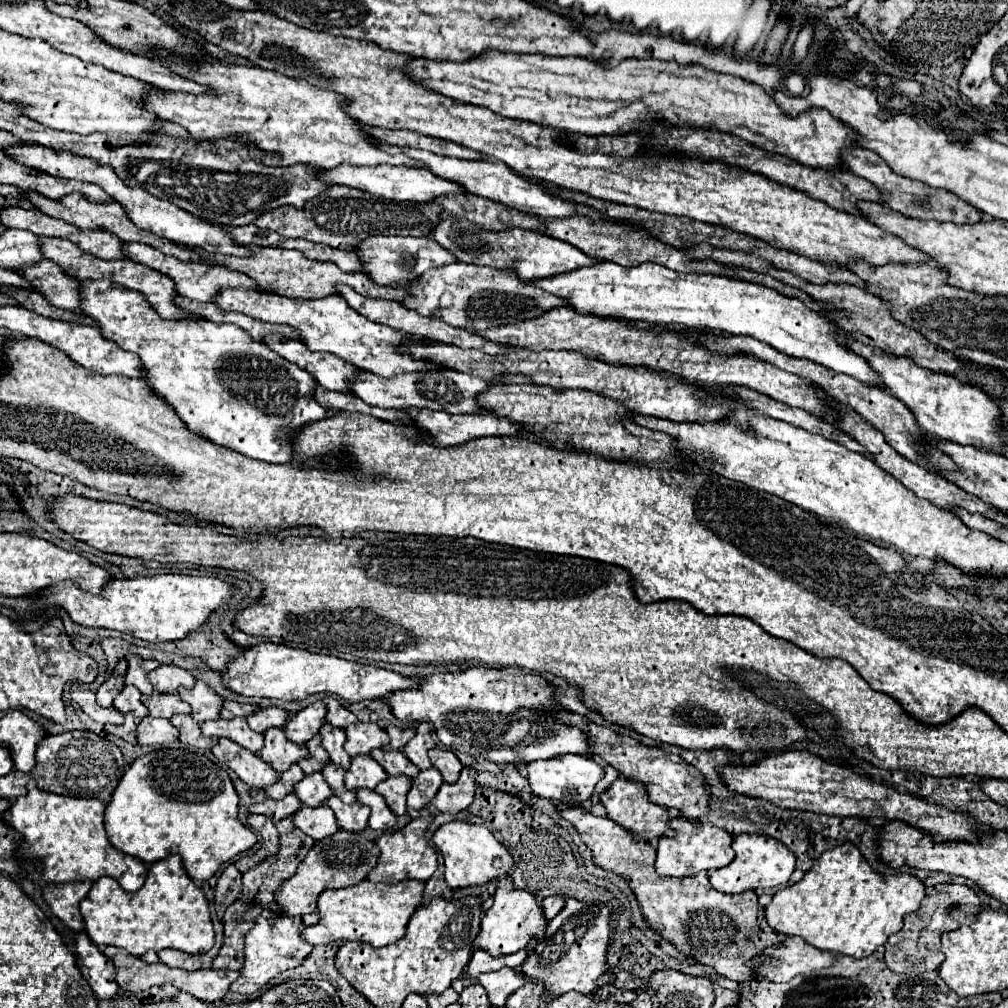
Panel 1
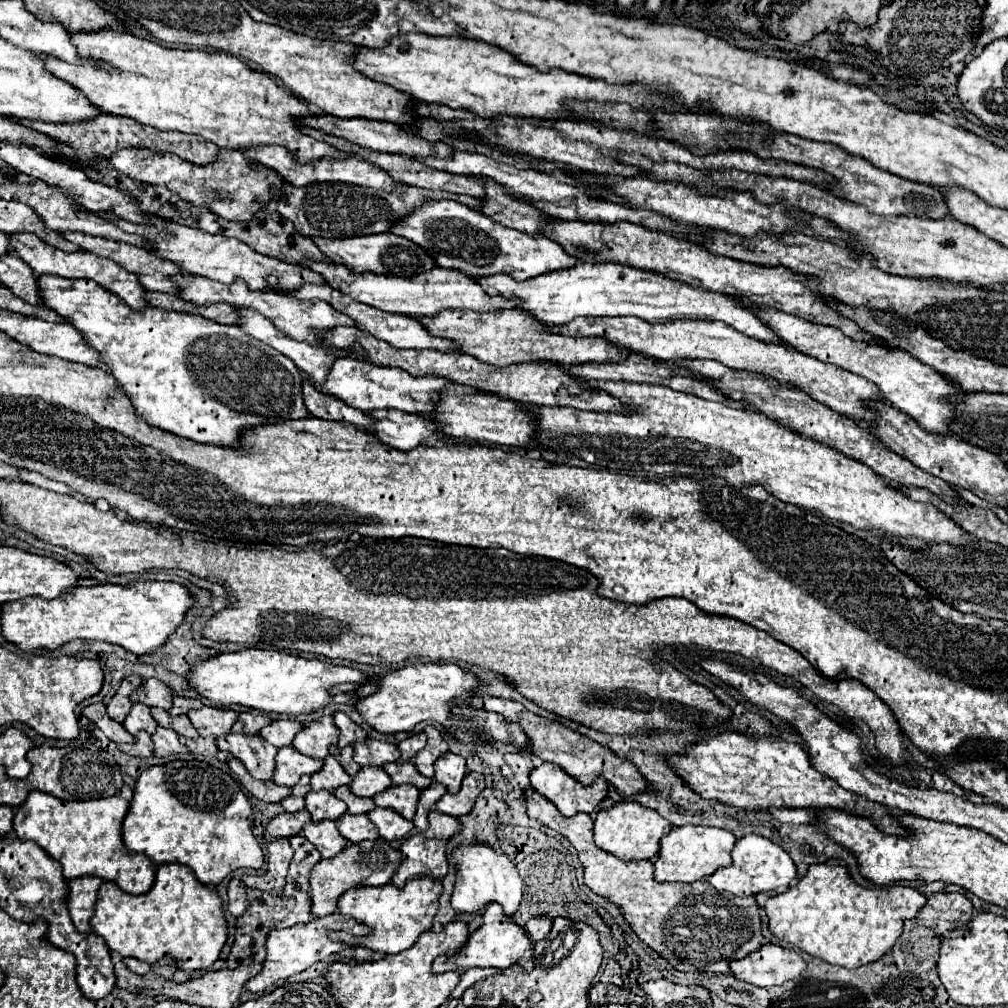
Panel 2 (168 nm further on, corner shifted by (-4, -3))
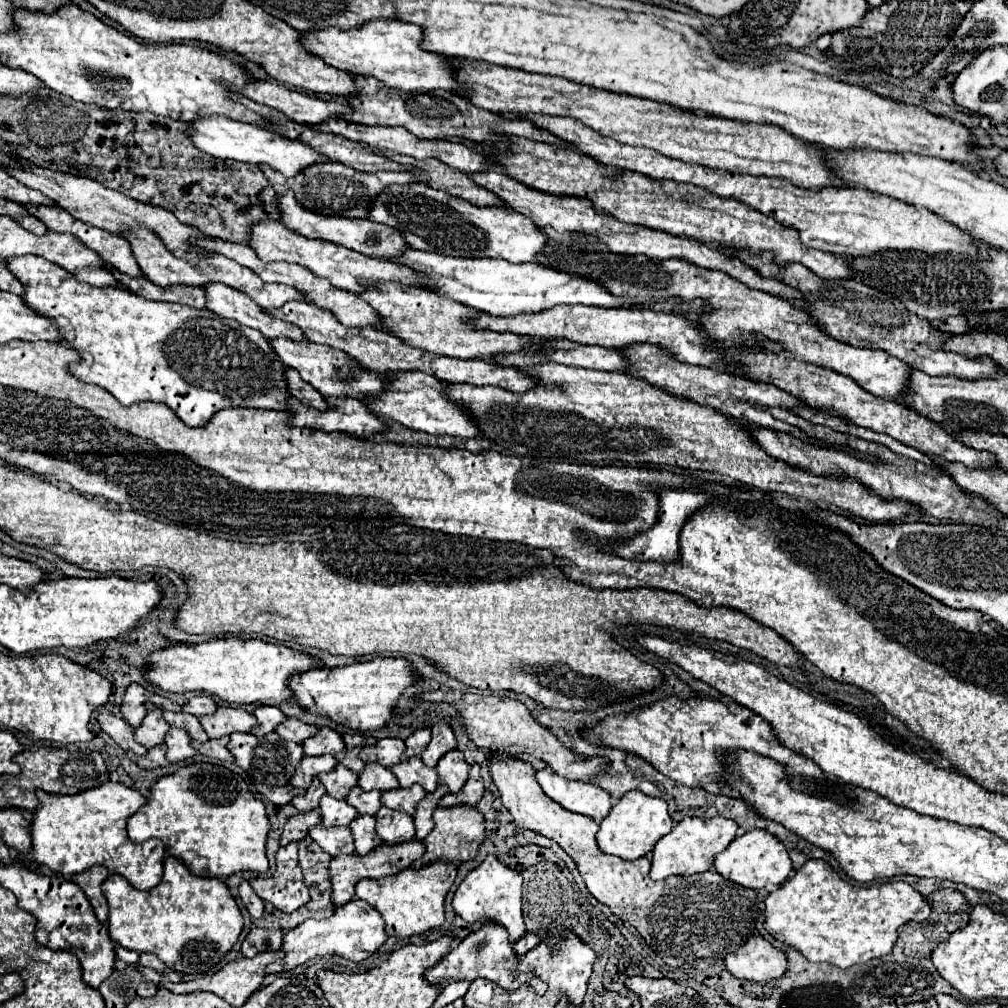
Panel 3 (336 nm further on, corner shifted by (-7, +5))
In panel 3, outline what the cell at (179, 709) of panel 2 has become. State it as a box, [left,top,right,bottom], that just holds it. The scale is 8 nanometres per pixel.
[183,695,217,717]

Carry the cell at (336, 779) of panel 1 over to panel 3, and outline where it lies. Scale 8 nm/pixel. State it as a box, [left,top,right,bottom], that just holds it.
[347,787,381,815]

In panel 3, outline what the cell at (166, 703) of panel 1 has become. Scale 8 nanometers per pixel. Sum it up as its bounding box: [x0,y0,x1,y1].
[163,711,209,741]

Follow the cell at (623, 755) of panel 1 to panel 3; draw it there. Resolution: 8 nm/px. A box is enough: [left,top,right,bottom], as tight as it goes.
[419,691,609,781]

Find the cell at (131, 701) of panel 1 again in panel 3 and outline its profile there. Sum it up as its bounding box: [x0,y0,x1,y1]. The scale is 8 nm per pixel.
[135,707,169,747]

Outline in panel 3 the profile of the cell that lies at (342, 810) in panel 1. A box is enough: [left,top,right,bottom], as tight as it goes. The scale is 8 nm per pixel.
[349,815,383,855]

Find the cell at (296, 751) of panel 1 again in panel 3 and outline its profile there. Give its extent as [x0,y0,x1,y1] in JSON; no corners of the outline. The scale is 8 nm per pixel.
[289,755,337,789]

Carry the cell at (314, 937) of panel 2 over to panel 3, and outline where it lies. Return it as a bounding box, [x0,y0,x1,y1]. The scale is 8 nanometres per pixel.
[267,899,387,973]

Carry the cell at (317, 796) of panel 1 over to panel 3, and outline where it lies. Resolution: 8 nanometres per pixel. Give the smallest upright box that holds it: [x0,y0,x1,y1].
[319,793,359,827]

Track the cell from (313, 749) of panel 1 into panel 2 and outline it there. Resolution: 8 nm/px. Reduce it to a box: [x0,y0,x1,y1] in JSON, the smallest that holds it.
[312,755,352,791]

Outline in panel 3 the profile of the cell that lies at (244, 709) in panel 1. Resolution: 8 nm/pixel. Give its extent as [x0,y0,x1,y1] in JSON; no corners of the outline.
[253,705,285,737]

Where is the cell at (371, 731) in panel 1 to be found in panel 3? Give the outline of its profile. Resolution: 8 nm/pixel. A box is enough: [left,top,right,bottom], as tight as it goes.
[359,739,405,767]

